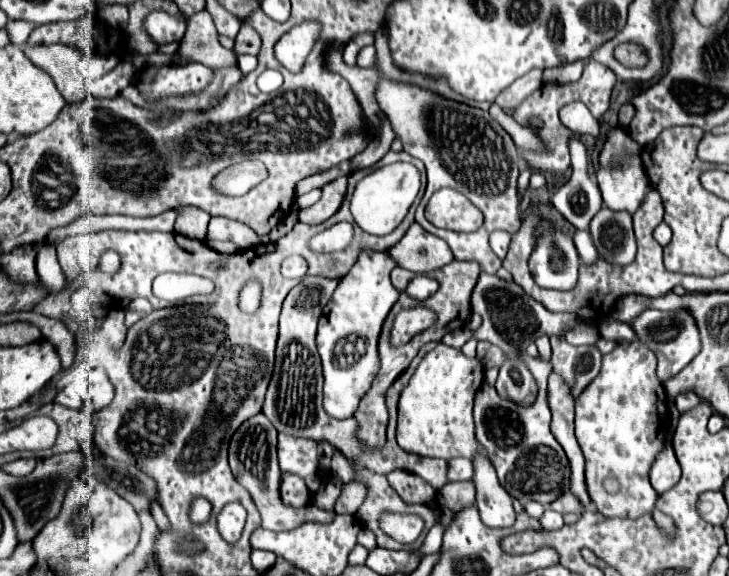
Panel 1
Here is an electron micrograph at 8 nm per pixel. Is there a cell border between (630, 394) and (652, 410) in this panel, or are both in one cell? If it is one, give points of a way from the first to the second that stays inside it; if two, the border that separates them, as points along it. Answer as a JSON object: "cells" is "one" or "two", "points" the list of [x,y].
{"cells":"one","points":[[641,399]]}

